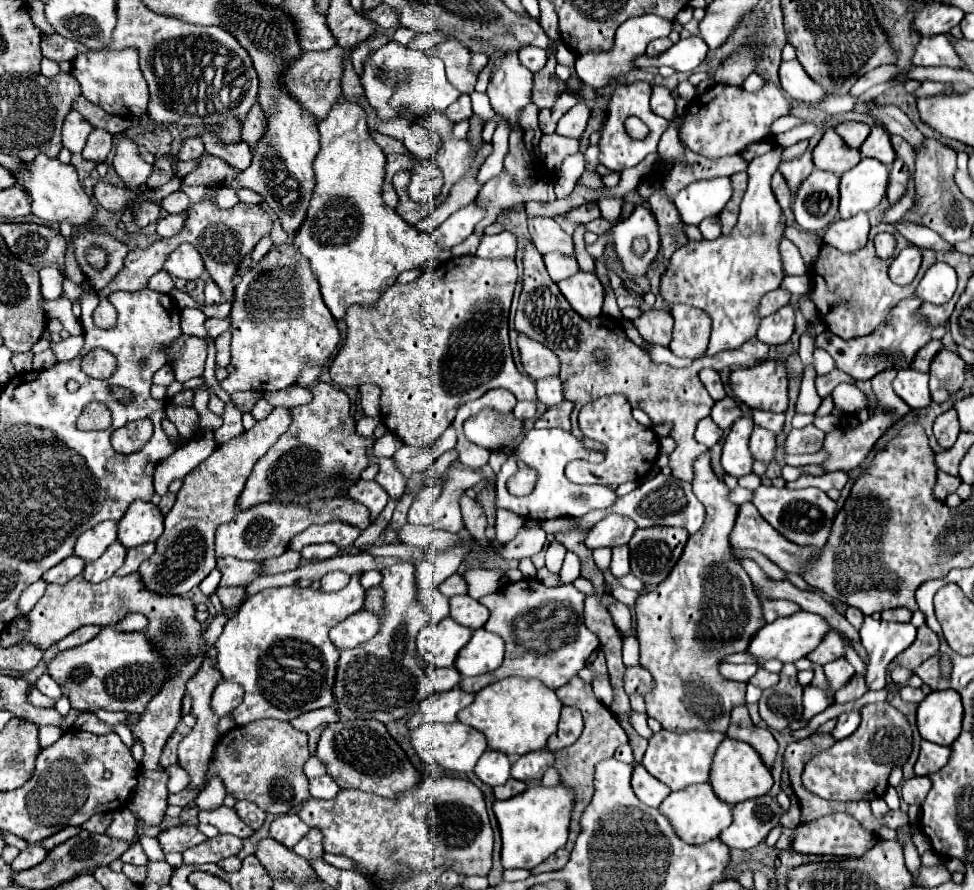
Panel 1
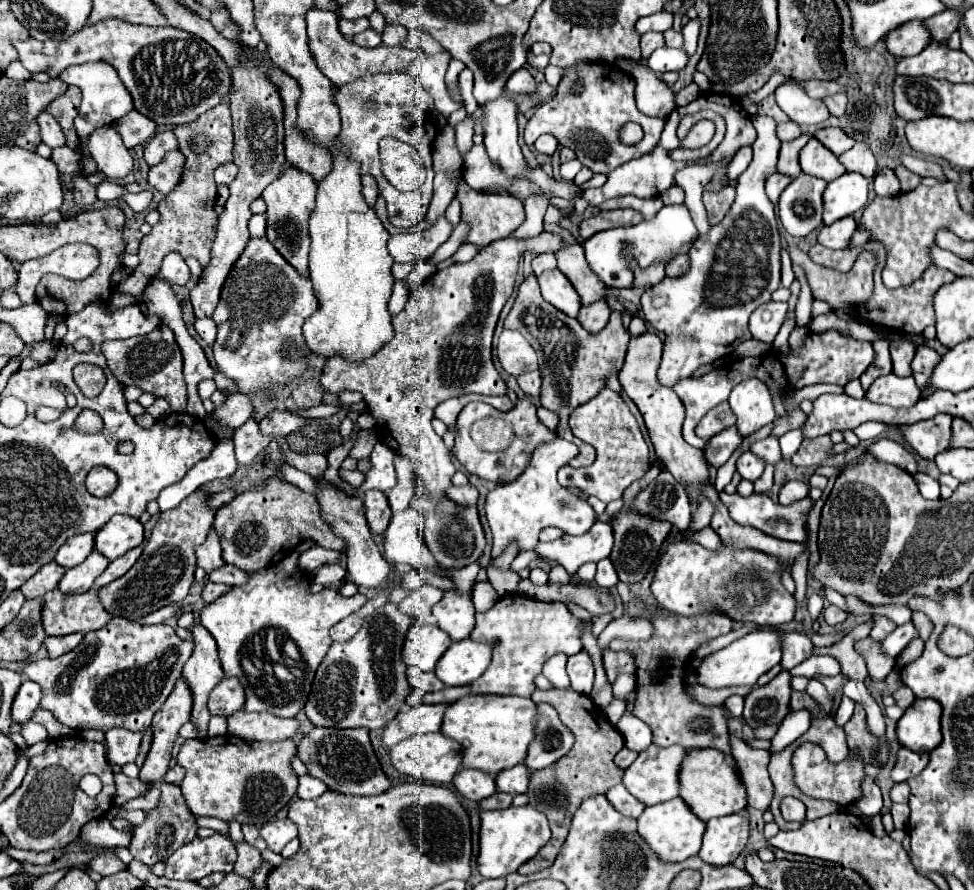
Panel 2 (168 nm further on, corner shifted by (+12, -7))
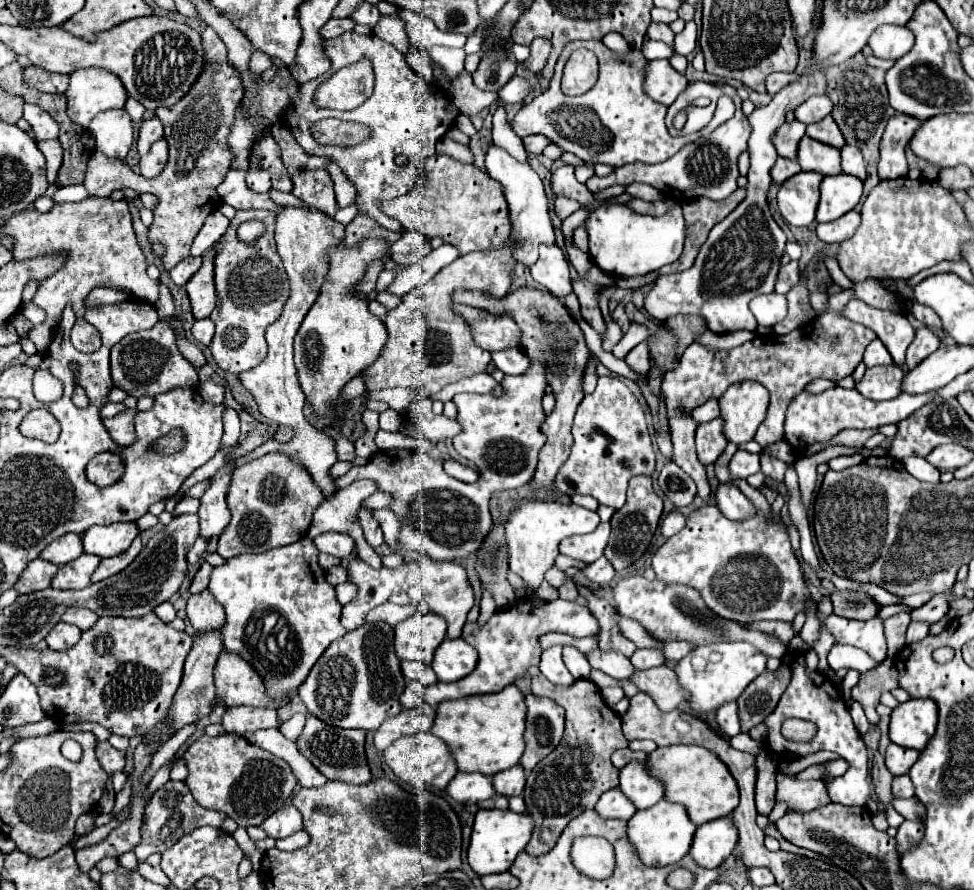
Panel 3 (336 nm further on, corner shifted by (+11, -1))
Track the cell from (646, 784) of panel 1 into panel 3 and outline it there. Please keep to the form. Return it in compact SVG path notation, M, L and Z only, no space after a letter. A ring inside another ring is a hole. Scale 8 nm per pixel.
M615 787L615 789L609 789L601 795L601 799L595 805L595 811L599 815L603 815L605 819L623 819L623 821L627 821L629 817L635 815L637 809L623 795L623 791L619 787Z

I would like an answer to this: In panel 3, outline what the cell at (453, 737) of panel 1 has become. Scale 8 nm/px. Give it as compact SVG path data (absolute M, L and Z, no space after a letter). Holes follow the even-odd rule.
M413 733L409 737L401 737L393 745L389 745L383 755L385 755L387 765L393 769L393 773L399 779L403 779L423 791L445 789L447 783L457 773L457 765L455 765L449 745L443 739L435 737L433 733Z

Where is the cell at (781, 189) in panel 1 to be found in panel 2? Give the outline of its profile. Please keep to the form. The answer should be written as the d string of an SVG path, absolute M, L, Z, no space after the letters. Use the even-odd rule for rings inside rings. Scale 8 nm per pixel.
M774 173L768 181L766 181L766 193L770 197L770 201L776 205L782 189L786 189L786 185L792 181L792 177L784 177L782 173Z

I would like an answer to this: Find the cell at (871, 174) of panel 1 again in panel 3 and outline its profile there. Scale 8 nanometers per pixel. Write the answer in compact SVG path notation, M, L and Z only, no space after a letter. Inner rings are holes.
M839 173L833 177L825 177L821 183L817 221L827 223L849 213L859 203L861 193L863 193L863 181L853 175Z

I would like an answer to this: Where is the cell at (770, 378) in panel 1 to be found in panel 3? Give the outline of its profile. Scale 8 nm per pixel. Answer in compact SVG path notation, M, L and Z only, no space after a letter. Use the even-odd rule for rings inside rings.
M743 381L731 385L719 399L721 417L725 419L725 437L741 445L751 441L757 427L767 417L769 391L757 381Z

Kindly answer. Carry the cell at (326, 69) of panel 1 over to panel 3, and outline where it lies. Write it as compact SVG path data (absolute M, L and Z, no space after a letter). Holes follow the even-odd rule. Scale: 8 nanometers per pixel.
M299 169L293 173L291 181L295 197L331 217L335 215L337 201L333 193L333 181L325 169Z

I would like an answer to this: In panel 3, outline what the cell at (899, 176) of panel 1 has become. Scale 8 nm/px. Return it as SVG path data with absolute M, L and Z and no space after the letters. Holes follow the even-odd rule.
M895 115L893 119L889 119L885 135L881 139L881 161L879 161L881 179L907 177L905 145L909 143L917 127L919 121L909 115Z

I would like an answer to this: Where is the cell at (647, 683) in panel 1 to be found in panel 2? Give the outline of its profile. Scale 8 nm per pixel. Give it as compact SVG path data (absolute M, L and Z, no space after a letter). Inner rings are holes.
M604 649L604 669L608 675L608 681L612 683L616 675L620 673L636 673L636 663L634 663L634 653L630 651L612 651Z

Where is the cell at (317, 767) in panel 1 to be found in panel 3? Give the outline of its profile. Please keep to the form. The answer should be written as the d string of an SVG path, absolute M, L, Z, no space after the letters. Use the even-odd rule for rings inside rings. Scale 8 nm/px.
M293 715L289 721L285 721L279 729L283 731L283 735L287 737L287 739L291 739L291 741L297 741L299 739L299 735L301 735L301 731L303 731L303 725L305 725L305 715Z

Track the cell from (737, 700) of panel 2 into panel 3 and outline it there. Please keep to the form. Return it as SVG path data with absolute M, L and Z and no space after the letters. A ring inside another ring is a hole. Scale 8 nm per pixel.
M727 701L719 707L717 711L717 723L721 727L721 731L729 737L737 735L741 731L741 725L739 725L739 715L737 715L737 701Z

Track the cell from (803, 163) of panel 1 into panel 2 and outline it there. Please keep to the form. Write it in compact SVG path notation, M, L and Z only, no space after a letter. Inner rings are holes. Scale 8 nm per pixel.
M802 133L798 139L788 141L788 143L782 143L780 159L778 159L778 171L780 173L790 175L790 177L802 175L802 169L800 169L800 163L798 163L798 153L810 141L810 137L812 137L810 133Z

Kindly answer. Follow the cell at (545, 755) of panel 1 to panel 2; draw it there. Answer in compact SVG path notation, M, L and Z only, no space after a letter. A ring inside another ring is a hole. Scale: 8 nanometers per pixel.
M520 763L520 765L500 771L496 775L496 789L510 793L510 795L518 795L518 793L526 793L528 781L530 781L530 773L528 773L526 765Z

